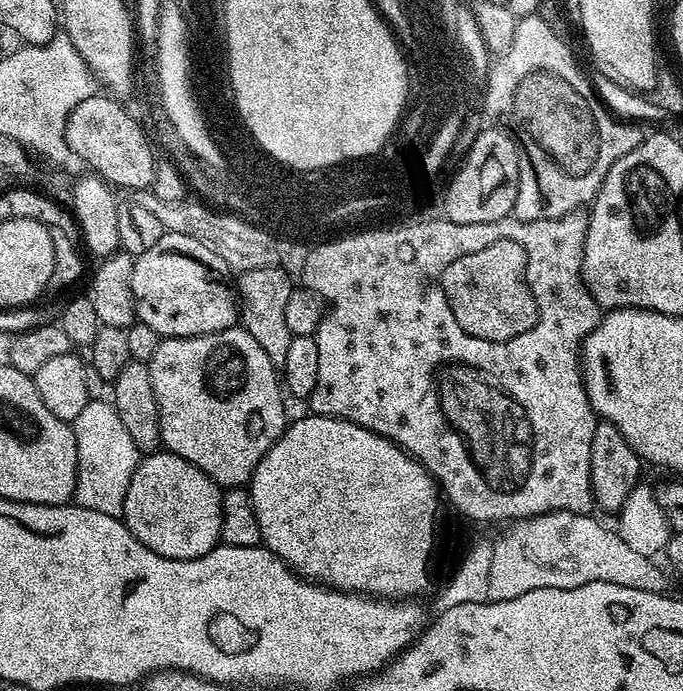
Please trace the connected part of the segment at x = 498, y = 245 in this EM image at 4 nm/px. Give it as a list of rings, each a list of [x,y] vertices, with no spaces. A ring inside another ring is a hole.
[[[513,240],[490,242],[490,246],[485,246],[483,250],[462,254],[458,262],[450,262],[450,266],[446,266],[440,285],[444,288],[446,302],[450,302],[450,310],[454,310],[454,318],[458,318],[458,326],[462,326],[462,330],[474,338],[494,343],[514,340],[534,327],[540,316],[536,309],[534,288],[530,283],[530,253]]]

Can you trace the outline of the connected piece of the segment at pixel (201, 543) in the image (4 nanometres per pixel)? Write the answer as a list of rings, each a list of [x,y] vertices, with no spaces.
[[[157,450],[145,455],[130,478],[130,490],[126,490],[126,506],[122,517],[124,524],[154,554],[162,554],[171,560],[193,560],[202,558],[210,549],[221,543],[222,502],[224,497],[220,485],[215,484],[198,466],[178,458],[178,454]]]

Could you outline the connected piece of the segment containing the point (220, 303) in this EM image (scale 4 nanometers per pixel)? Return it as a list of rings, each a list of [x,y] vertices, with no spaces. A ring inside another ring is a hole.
[[[165,231],[164,236],[158,238],[158,242],[154,242],[154,246],[150,246],[150,250],[146,250],[134,259],[134,302],[136,303],[136,315],[139,323],[150,326],[153,330],[158,330],[161,338],[169,336],[205,336],[233,327],[238,320],[238,296],[233,285],[232,288],[228,285],[228,276],[230,277],[230,270],[226,266],[226,262],[222,262],[222,258],[218,258],[218,254],[214,254],[214,250],[202,246],[202,242],[194,242],[194,238],[186,238],[186,234]]]

